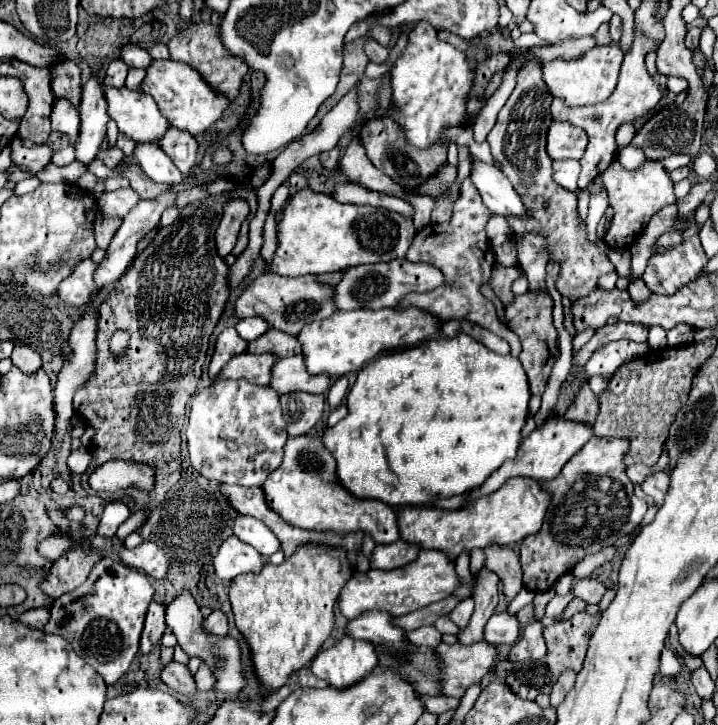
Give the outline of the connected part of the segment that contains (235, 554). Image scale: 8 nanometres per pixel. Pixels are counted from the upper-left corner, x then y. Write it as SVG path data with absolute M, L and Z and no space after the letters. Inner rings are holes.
M236 536L222 542L216 558L214 558L216 576L222 580L234 580L240 574L254 572L258 574L264 568L264 558L252 546L240 542Z

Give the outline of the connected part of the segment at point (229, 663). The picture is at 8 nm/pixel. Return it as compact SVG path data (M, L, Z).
M182 590L180 594L176 594L176 598L170 604L166 604L166 624L170 626L170 630L178 638L180 648L188 656L198 656L202 662L206 662L216 672L216 680L218 680L214 686L216 692L236 694L242 690L244 680L242 680L242 666L240 666L240 648L238 648L236 640L230 636L216 638L210 634L202 634L202 626L200 626L202 614L200 614L200 608L190 590Z

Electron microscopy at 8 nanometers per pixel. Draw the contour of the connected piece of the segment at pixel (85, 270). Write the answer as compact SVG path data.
M90 258L80 262L80 266L76 266L76 274L72 274L72 278L66 278L60 284L60 288L58 288L60 300L79 308L90 304L96 298L96 294L100 292L94 282L96 266L98 264L92 262Z

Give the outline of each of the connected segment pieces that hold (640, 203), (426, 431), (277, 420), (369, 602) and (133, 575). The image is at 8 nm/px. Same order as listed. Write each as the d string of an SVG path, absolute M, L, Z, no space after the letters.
M646 160L642 168L638 170L626 170L620 166L620 162L612 162L612 166L608 166L608 170L602 174L602 182L604 188L608 192L610 198L610 206L614 210L614 218L610 224L610 230L606 232L604 240L610 248L626 248L634 242L636 236L642 234L642 230L646 228L646 224L650 222L650 218L662 210L668 204L676 202L674 196L674 182L670 180L666 168L662 166L662 162L652 162Z
M458 334L456 338L434 338L434 340L426 340L418 346L412 346L412 348L402 348L402 350L396 350L396 352L382 354L376 360L368 362L358 372L356 382L346 396L346 404L348 404L350 414L344 420L340 420L336 426L326 428L322 432L322 444L334 456L336 470L338 470L338 480L342 482L342 486L352 496L380 500L380 502L390 504L390 506L434 504L440 498L450 498L450 496L456 496L456 494L464 494L466 490L478 488L494 470L498 470L506 460L516 456L516 450L518 450L518 444L520 444L520 430L522 430L522 426L526 422L526 414L528 414L528 400L530 400L528 380L526 380L524 368L522 368L518 358L494 354L468 334Z
M216 380L212 386L194 394L186 440L192 466L208 480L262 486L268 474L280 466L288 440L280 396L270 386L250 384L246 380Z
M422 550L414 562L402 568L368 570L368 574L354 572L340 592L340 610L350 620L372 610L386 610L392 616L404 616L452 596L460 584L462 580L458 578L454 562L448 554L442 550Z
M104 558L92 568L88 580L80 588L54 600L50 608L52 616L44 630L66 638L76 654L88 662L106 684L114 684L130 668L138 652L144 616L152 600L154 586L144 572L132 570L118 560Z

